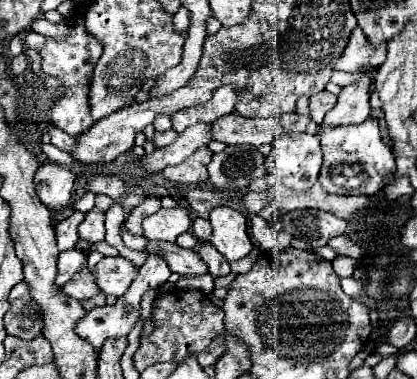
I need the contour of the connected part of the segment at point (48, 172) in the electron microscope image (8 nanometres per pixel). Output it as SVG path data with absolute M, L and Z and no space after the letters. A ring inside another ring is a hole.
M44 163L38 167L34 183L42 203L52 211L60 211L62 207L70 205L70 191L74 179L76 173L70 167L62 167L58 163Z

